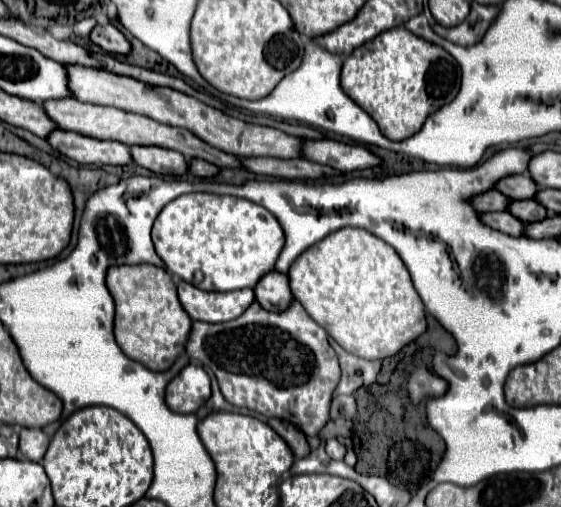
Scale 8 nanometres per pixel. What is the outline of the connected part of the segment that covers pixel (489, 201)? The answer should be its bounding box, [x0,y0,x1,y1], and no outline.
[472,190,512,212]

